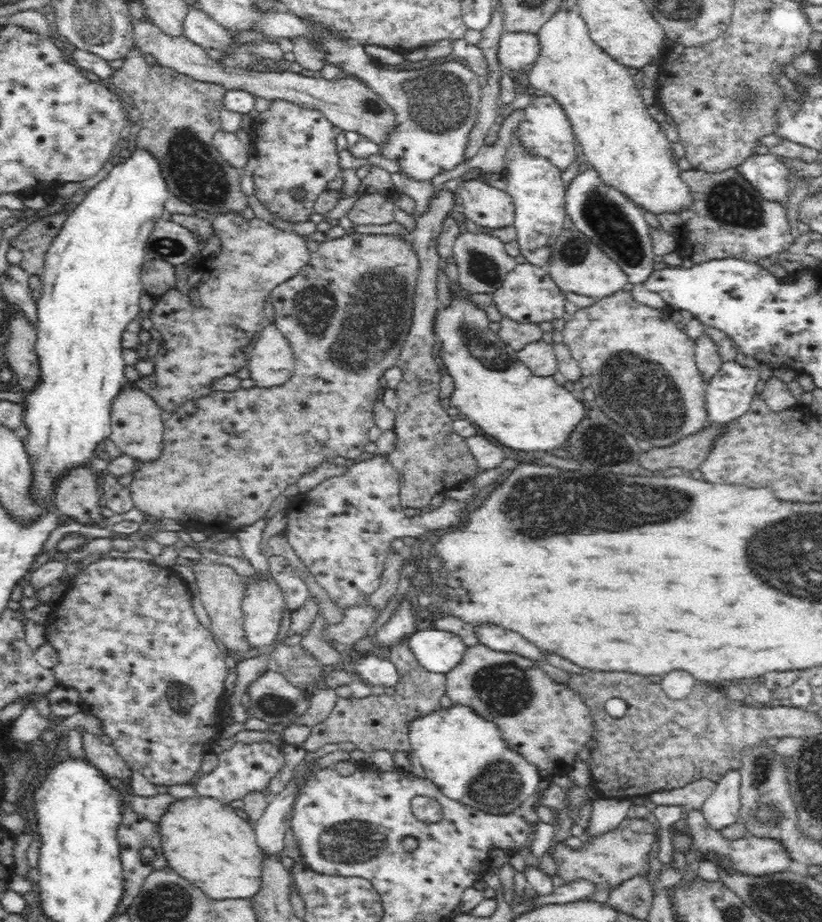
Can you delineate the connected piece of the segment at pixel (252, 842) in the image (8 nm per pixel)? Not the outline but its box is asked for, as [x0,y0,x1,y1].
[159,795,264,900]

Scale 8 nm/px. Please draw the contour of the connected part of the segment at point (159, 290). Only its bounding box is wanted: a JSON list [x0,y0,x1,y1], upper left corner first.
[141,260,176,298]

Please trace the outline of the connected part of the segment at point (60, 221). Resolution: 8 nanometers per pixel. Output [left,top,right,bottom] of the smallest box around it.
[10,212,67,276]

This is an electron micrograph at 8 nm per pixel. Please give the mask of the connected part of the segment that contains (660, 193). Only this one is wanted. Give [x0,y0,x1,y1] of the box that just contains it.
[527,3,692,214]

